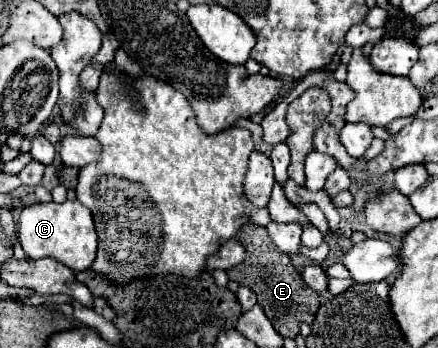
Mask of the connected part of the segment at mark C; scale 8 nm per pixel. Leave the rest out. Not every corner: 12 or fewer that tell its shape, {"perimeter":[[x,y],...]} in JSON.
{"perimeter":[[79,200],[27,204],[19,242],[73,272],[97,252],[93,216]]}

